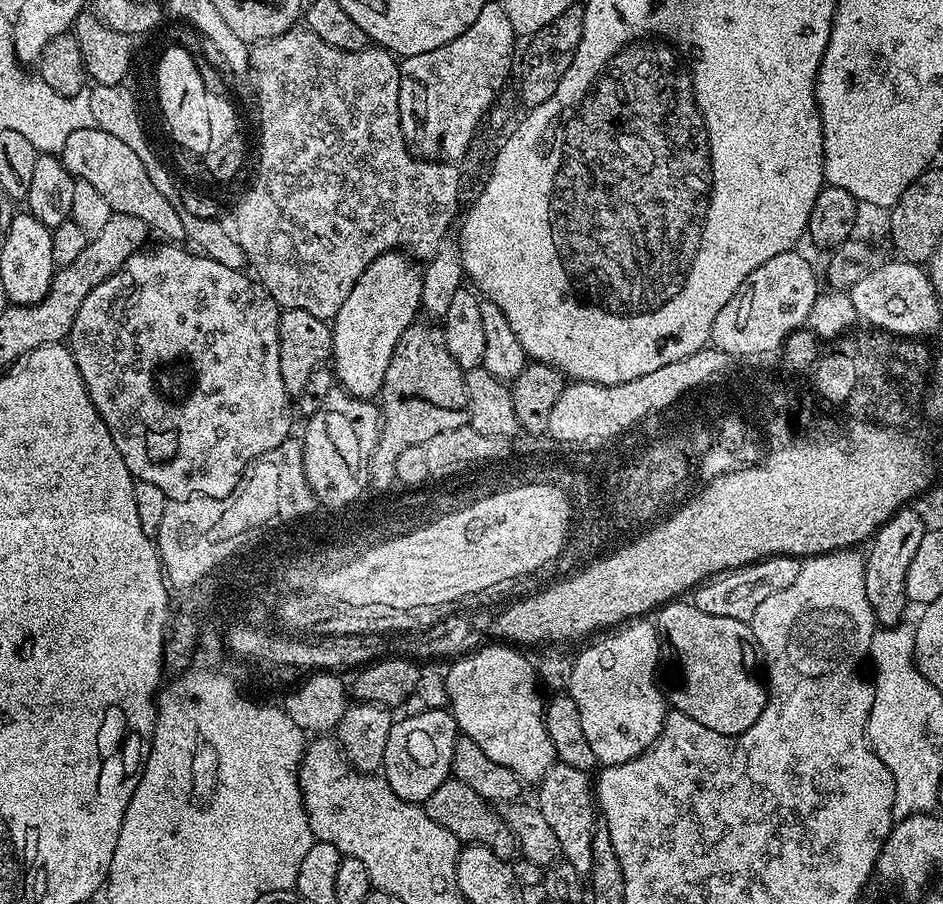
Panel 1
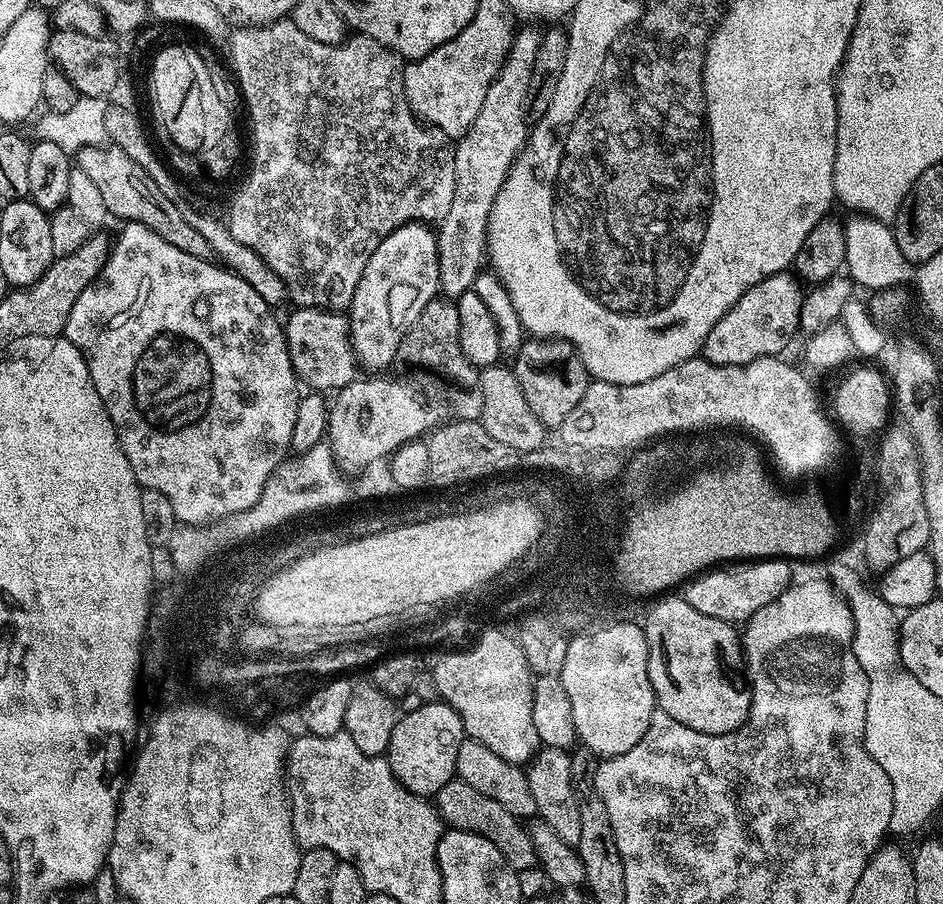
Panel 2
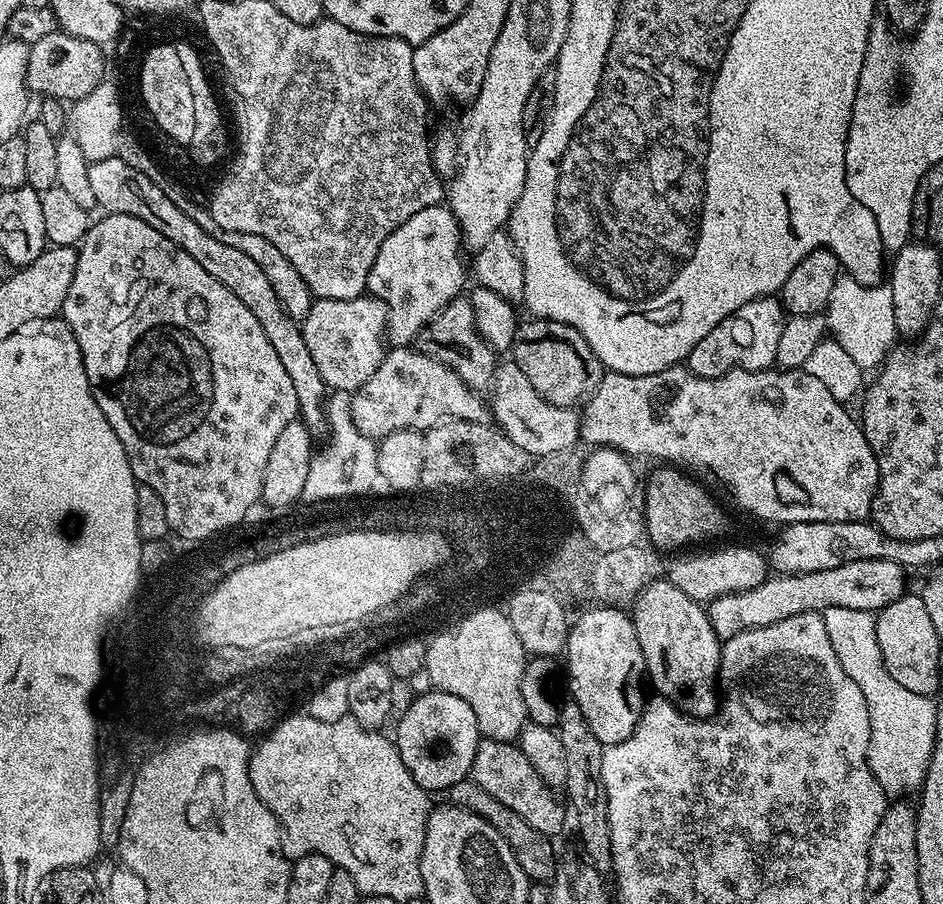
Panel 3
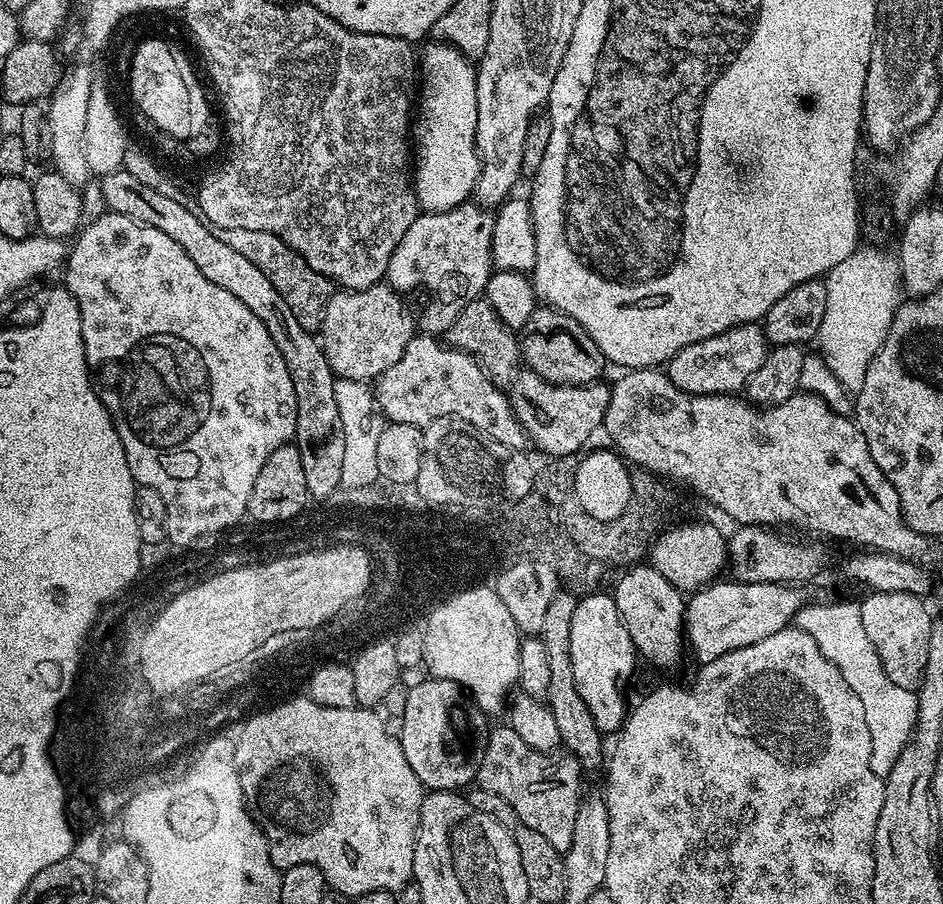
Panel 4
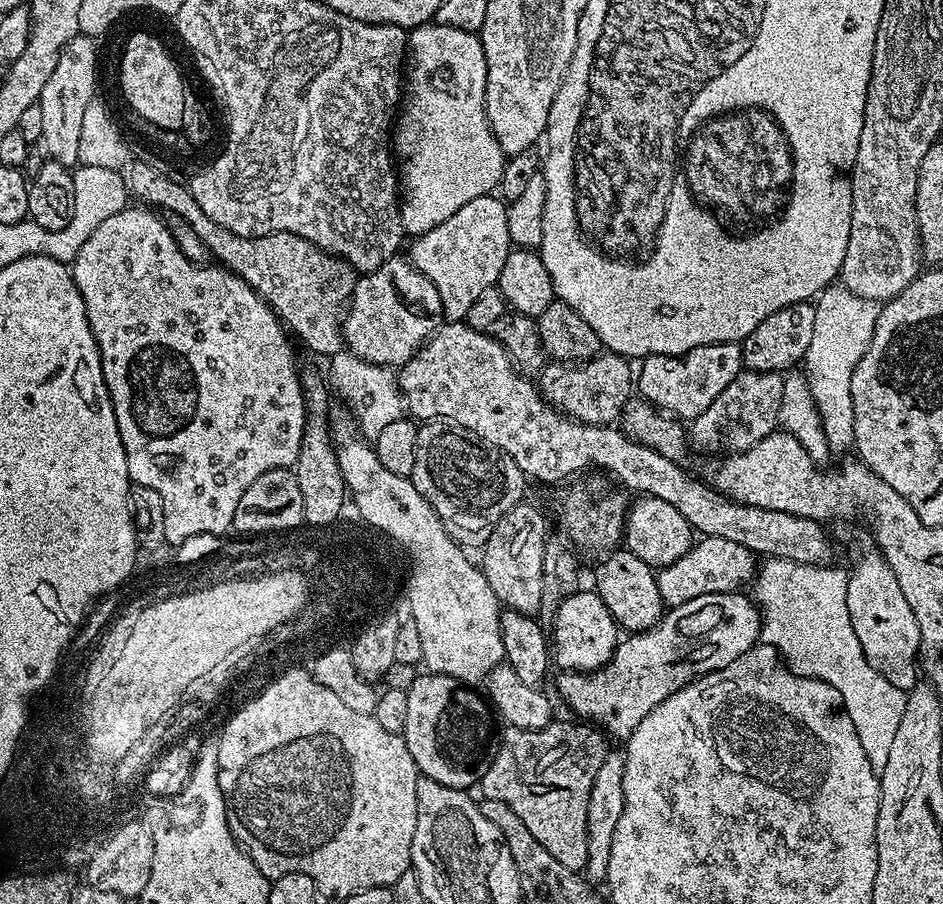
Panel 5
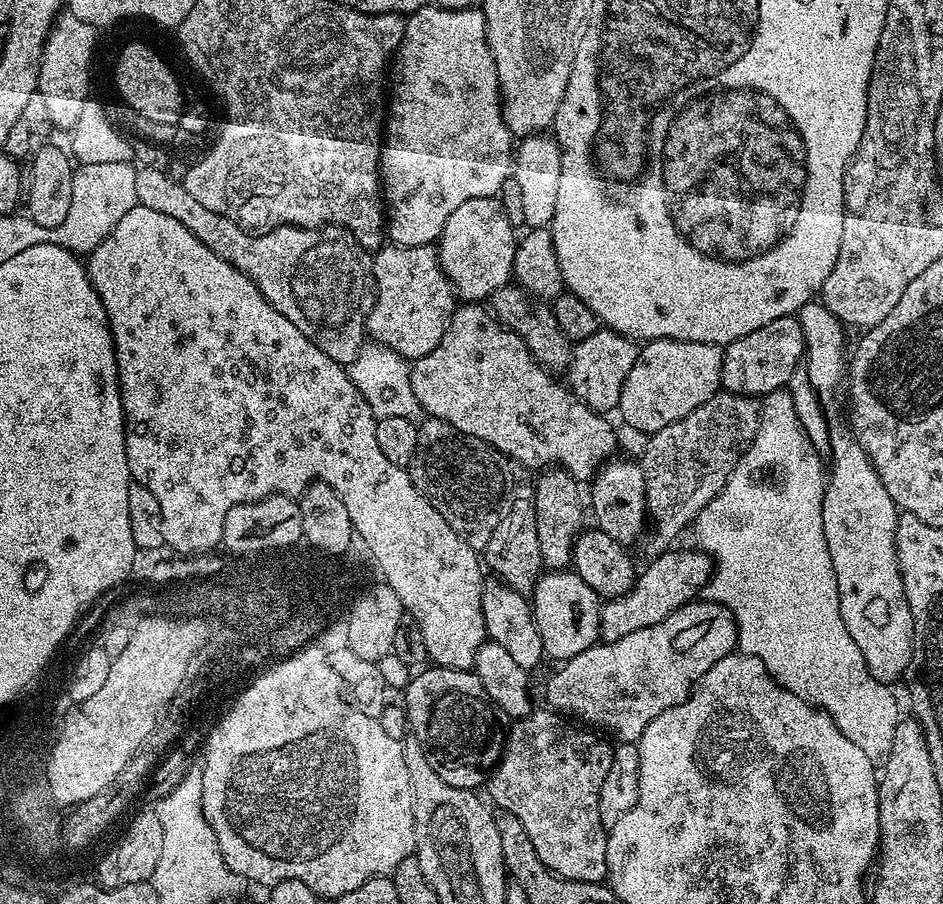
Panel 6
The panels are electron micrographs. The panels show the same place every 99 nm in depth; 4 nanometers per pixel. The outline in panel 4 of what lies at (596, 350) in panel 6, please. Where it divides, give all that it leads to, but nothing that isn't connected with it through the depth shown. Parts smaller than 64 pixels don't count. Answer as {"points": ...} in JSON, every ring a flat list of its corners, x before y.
{"points":[[522,370,514,378,506,395,512,413,524,428,524,435,532,440,548,456,562,457,579,453,579,448,597,431,603,429,606,418,606,406,610,406,611,387,604,382,583,384,582,386,566,386,551,384,538,374]]}

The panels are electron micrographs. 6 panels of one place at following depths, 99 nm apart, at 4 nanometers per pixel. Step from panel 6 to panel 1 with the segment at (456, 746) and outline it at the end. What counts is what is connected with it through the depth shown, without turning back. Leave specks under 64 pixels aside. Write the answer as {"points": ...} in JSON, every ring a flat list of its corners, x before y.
{"points":[[429,708,427,712,417,714,413,717,403,717,397,719,390,730,390,738,386,738,386,754,384,755,384,766,382,775,384,781,390,786,390,790,394,790,394,794,398,794,398,798,402,798,411,804,423,805,426,798,430,798,430,794,434,794,434,790,438,790,438,786,442,786,442,782,452,776,452,759,454,758,454,746,458,739,458,729,456,720,452,717,451,711,442,708]]}

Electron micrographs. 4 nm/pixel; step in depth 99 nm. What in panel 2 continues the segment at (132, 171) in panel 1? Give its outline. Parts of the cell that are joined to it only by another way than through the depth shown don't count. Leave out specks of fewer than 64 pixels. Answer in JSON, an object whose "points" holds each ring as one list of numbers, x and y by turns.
{"points":[[111,142,86,144,75,153,74,164,97,184,102,199,106,201,106,210,115,219,117,216,120,222,146,226,170,242,170,246,178,246,178,250,186,250,186,254,194,254,194,258,213,259,210,242,206,242,206,238,202,238,202,234,182,218,180,204,162,194,162,190,154,186,154,178,150,178,150,174,146,174,130,154,126,154,126,150]]}

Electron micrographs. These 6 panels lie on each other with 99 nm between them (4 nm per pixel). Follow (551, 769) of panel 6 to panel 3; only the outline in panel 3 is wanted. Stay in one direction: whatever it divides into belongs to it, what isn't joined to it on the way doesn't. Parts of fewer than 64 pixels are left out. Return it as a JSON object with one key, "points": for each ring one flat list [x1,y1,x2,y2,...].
{"points":[[481,739,478,750,474,750,474,762,470,778,478,786,482,786,482,790,486,790,486,794,498,798,498,802,502,802,502,806,510,806,510,810,514,810,514,814,518,814,530,826,534,826,534,830,538,830,542,835,549,838,556,838,556,835,564,828,564,812,566,816,566,808,563,803,560,804,555,800,553,789,548,787,546,782,542,782,542,778,538,778,538,772,534,770,534,766,530,766,530,761,526,758,526,754,522,754,522,750,515,743,507,740,490,740]]}

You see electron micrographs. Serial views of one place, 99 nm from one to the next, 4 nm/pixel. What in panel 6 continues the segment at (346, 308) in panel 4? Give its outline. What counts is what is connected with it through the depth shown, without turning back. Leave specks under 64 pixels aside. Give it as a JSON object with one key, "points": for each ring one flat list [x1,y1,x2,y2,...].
{"points":[[389,243,373,255,372,273,376,279,376,301,368,315,367,335,375,343,402,354,409,362,430,354,430,350,442,342,442,334,446,334,458,307,456,291,442,270,437,249,426,244,403,248]]}

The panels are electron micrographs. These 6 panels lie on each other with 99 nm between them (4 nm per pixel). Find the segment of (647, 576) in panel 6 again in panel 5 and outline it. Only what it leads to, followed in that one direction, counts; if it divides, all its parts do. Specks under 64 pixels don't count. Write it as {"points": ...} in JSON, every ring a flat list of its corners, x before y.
{"points":[[700,536,693,548,678,562,659,569,656,572,658,594,662,594,668,608,682,606,682,602,691,602,694,598,702,598,702,594,722,594,737,591,741,586,753,579,758,571,758,557,746,546,738,546,738,542,729,542,727,538]]}

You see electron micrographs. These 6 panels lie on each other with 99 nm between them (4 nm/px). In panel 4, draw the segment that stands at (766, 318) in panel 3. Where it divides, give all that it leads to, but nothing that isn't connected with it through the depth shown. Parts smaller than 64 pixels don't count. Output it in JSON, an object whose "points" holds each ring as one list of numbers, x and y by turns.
{"points":[[759,323,739,324,714,338,694,342,678,354,674,354,666,365,666,374,678,390,689,396,727,396,736,394,745,387,770,351,770,345]]}

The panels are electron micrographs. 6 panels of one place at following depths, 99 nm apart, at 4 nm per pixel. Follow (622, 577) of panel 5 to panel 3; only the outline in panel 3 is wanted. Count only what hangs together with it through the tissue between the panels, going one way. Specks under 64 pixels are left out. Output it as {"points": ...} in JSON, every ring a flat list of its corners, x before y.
{"points":[[663,578,646,586,638,594,630,608,632,625,638,634,638,646,642,646,644,670,647,679,657,688,663,699,676,705,686,716,707,718,718,711,718,677,720,674,720,650,722,641,710,626,708,613,697,600,686,598,678,586]]}

